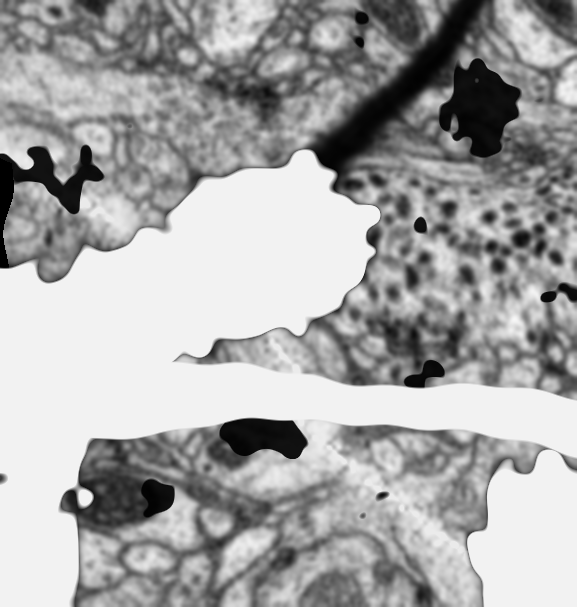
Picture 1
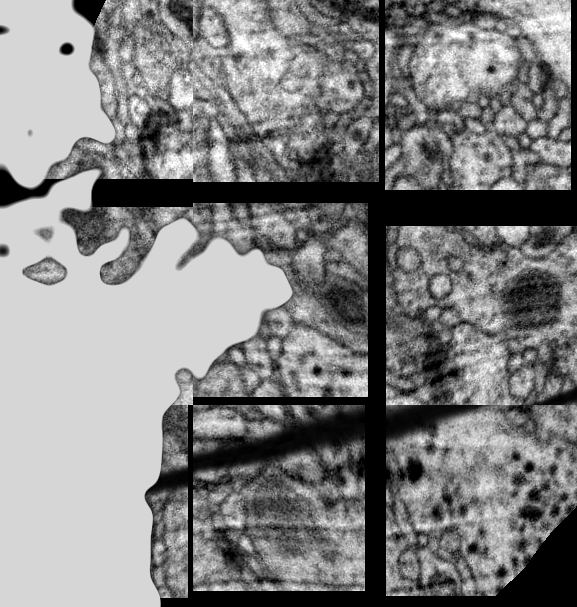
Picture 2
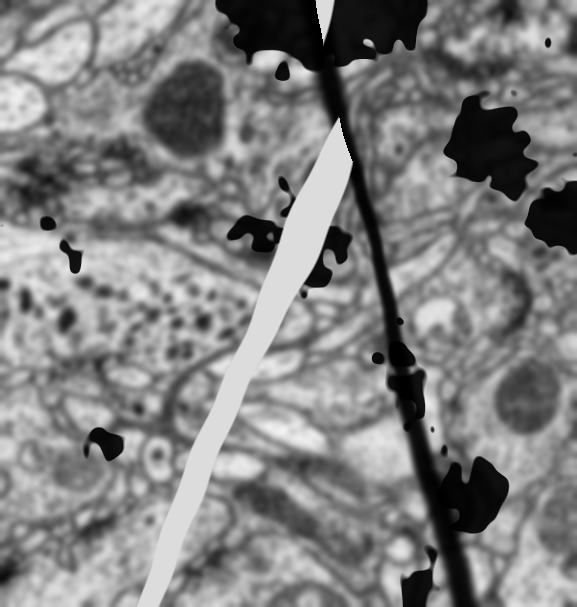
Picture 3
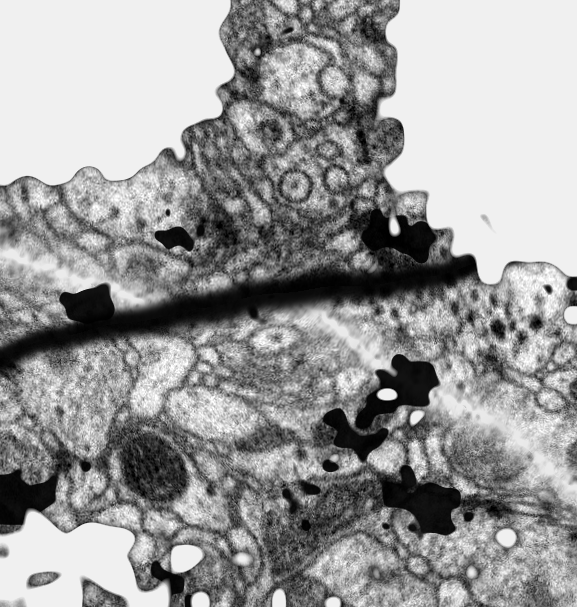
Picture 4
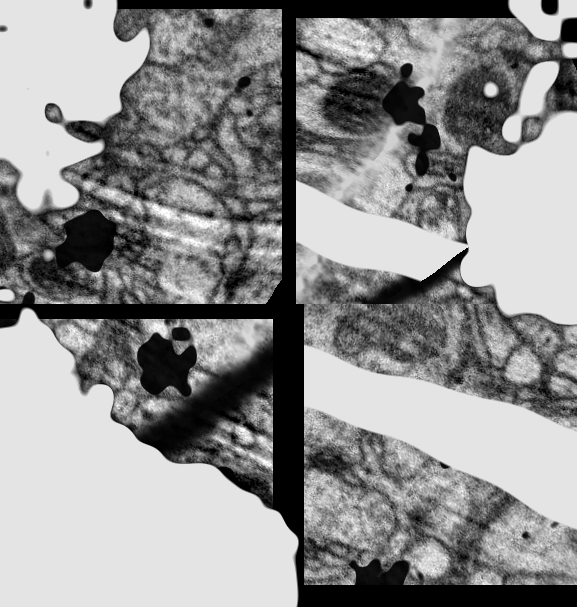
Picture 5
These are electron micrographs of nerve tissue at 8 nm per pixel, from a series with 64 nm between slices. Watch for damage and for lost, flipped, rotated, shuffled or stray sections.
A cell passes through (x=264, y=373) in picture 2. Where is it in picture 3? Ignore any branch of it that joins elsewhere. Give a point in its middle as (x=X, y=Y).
(x=330, y=340)

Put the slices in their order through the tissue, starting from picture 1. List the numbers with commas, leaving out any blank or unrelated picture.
1, 5, 3, 2, 4

